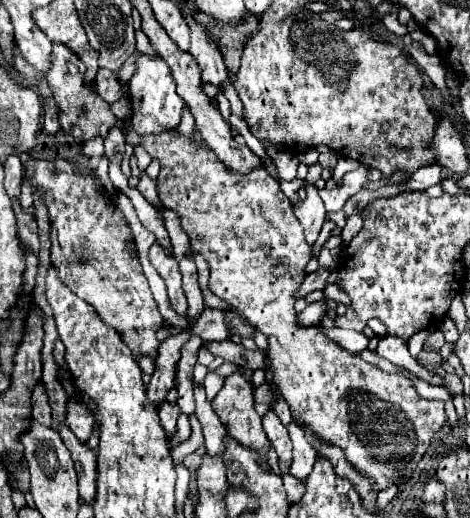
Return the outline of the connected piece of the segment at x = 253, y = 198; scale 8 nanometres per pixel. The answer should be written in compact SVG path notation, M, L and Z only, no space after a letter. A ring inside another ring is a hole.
M54 45L54 51L52 51L52 69L48 71L48 77L46 77L46 79L48 79L48 85L50 85L52 91L54 91L54 99L56 99L58 109L60 109L60 125L62 125L64 133L68 133L68 135L72 135L72 137L76 137L76 139L88 141L88 139L94 139L94 137L106 139L106 135L108 135L108 131L110 131L112 127L126 129L126 133L124 133L124 141L126 141L126 143L130 143L130 145L142 145L142 147L150 153L150 157L154 157L154 159L160 161L160 173L158 173L156 185L158 185L158 197L160 197L160 201L162 201L162 207L164 207L164 209L172 209L172 211L178 215L180 227L182 227L182 231L184 231L184 233L188 235L188 239L190 239L190 249L192 249L194 253L200 253L200 255L206 259L208 269L210 269L210 281L208 281L210 291L212 291L216 297L228 301L228 303L230 303L234 309L238 309L240 313L244 313L246 319L248 319L248 323L250 323L254 329L262 331L262 333L268 337L268 349L266 349L266 355L268 355L268 359L270 359L272 383L276 385L276 389L280 391L280 395L282 395L282 397L286 399L286 403L290 405L290 413L292 413L292 417L294 417L294 423L296 423L296 425L302 425L302 427L308 427L316 439L320 439L320 441L324 441L324 443L330 443L330 445L336 445L336 447L342 447L344 457L350 461L350 465L352 465L358 473L362 473L364 477L372 479L372 481L378 485L378 489L388 489L390 485L402 485L402 483L408 483L410 477L412 477L412 473L414 473L414 469L416 469L416 465L420 463L420 459L424 457L428 445L432 443L432 437L442 429L442 425L444 425L444 421L446 421L444 403L442 403L442 401L428 401L428 399L422 399L422 397L416 393L416 389L414 389L414 385L412 385L410 379L400 377L400 375L384 373L384 371L378 369L376 365L366 363L364 359L346 353L342 347L338 347L336 343L332 343L330 339L326 339L326 337L320 333L318 327L298 327L298 323L296 323L296 311L294 311L294 301L296 301L296 299L294 299L292 293L294 293L294 291L300 287L300 283L304 281L304 267L306 267L306 263L312 259L312 249L310 249L310 245L308 245L306 239L304 239L302 225L300 225L300 221L298 221L296 215L294 215L294 207L292 207L292 203L288 201L288 197L280 191L278 181L274 181L274 179L268 175L268 171L264 169L264 165L254 167L254 169L252 169L250 173L246 173L246 175L238 175L236 171L228 169L228 167L216 157L216 153L214 153L208 145L198 145L196 141L190 141L190 139L186 139L184 135L178 135L178 133L176 133L176 135L172 135L172 133L160 133L160 135L144 135L144 137L138 135L138 133L132 129L130 123L118 119L118 117L110 111L110 105L108 105L96 91L92 91L92 89L86 87L86 83L84 83L84 71L86 71L86 69L84 69L82 61L80 61L76 55L72 55L72 51L70 51L68 47L64 47L64 45Z

